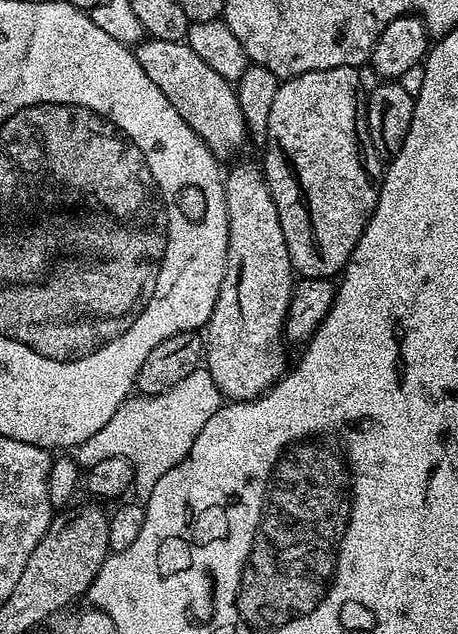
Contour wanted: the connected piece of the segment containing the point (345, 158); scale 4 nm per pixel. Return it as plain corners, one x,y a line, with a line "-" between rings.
339,66
338,68
326,68
325,70
311,70
305,74
299,74
293,78
281,81
278,92
274,92
274,104
270,107
270,124
268,130
274,130
280,138
280,142
284,144
284,148
288,150
288,154
292,158
290,160
290,168
296,168
296,184
298,184
298,200
300,206
306,208
306,218
310,219
310,228
314,228
314,242
312,248
316,252
316,256
302,256
306,262
298,262
298,250
294,250
294,260
292,262
293,269
299,274
300,278
331,278
335,279
337,275
347,266
350,256
354,252
354,248
358,244
358,240
364,235
366,224
372,215
372,209
376,207
376,201
380,195
379,185
382,181
382,158
377,154
374,144
370,140
370,132
368,131
368,108
366,105
366,86
360,83
361,71
355,66

